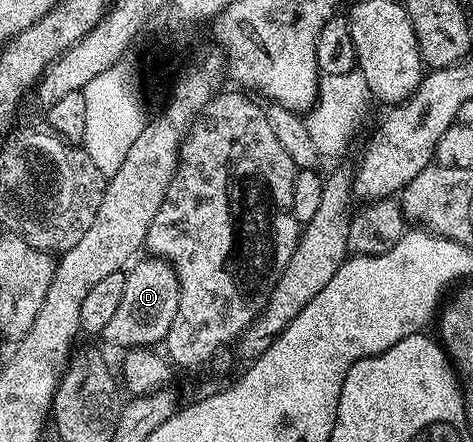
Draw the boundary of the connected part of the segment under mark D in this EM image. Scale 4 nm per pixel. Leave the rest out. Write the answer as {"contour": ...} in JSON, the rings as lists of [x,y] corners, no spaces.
{"contour":[[[145,256],[142,262],[134,261],[125,274],[123,300],[119,300],[119,309],[115,311],[115,316],[111,316],[107,328],[101,330],[100,337],[122,348],[153,348],[164,343],[179,308],[180,291],[177,273],[165,259]]]}

